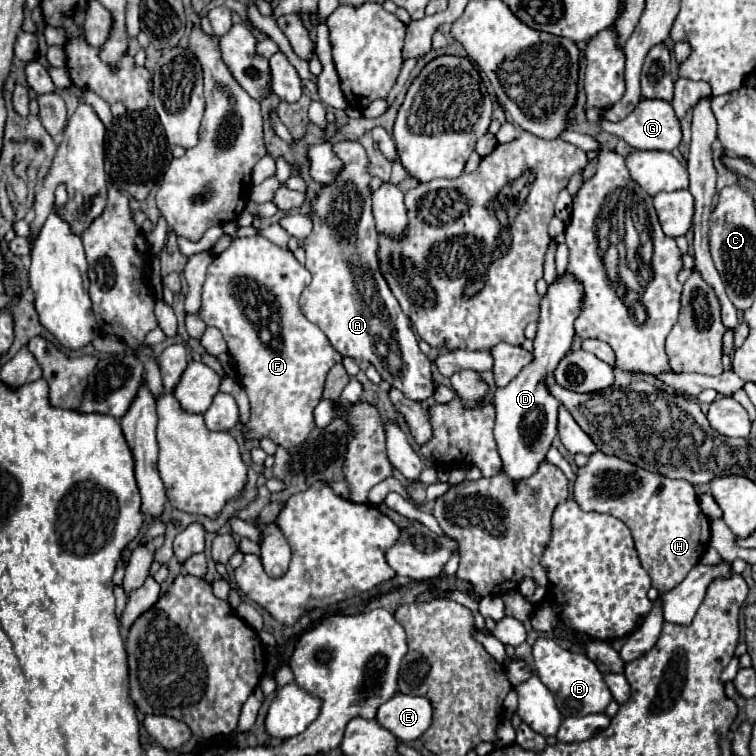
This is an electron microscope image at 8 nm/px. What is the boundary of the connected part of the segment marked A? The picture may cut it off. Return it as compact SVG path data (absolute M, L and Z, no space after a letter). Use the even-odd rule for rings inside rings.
M339 141L333 143L333 153L343 161L343 169L335 177L335 181L323 185L323 189L317 193L317 199L311 205L311 211L307 213L313 221L313 231L309 237L301 241L301 247L305 249L305 269L311 273L311 283L305 287L299 299L299 307L303 315L321 327L321 331L329 337L331 345L343 355L359 361L369 361L383 381L387 381L391 387L399 389L407 399L413 401L425 401L433 395L435 385L431 377L431 361L427 355L421 353L417 345L415 331L411 329L409 317L401 311L397 299L393 297L387 281L381 275L379 267L379 243L377 243L377 231L375 231L375 219L371 213L371 173L369 173L369 157L361 143L355 141Z

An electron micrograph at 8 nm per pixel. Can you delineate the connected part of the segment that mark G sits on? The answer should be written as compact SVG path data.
M641 99L641 103L633 109L633 113L629 117L625 117L619 123L611 123L611 121L603 119L599 123L599 127L607 133L621 137L635 149L649 149L649 151L673 151L675 147L679 147L681 137L683 137L681 123L679 123L671 103L661 101L661 99Z

